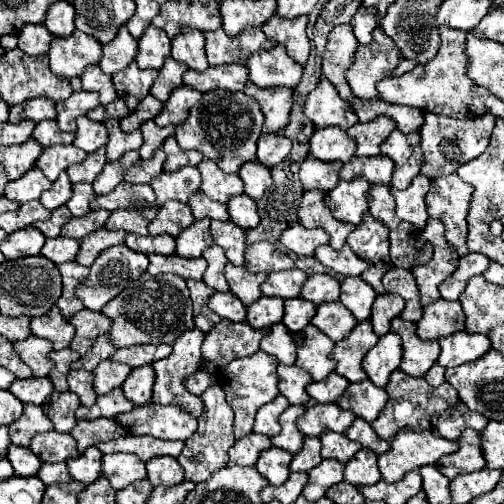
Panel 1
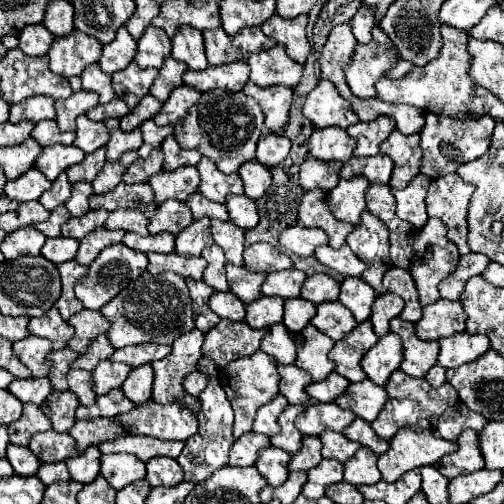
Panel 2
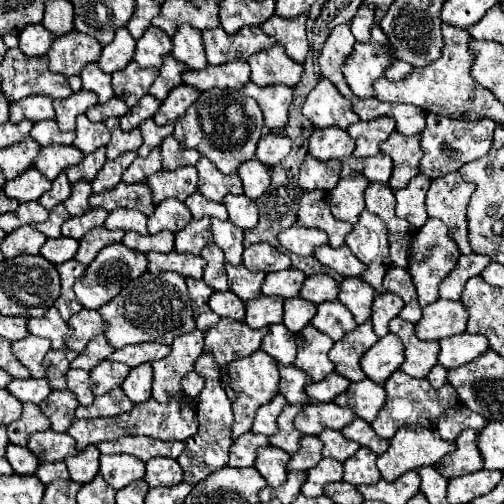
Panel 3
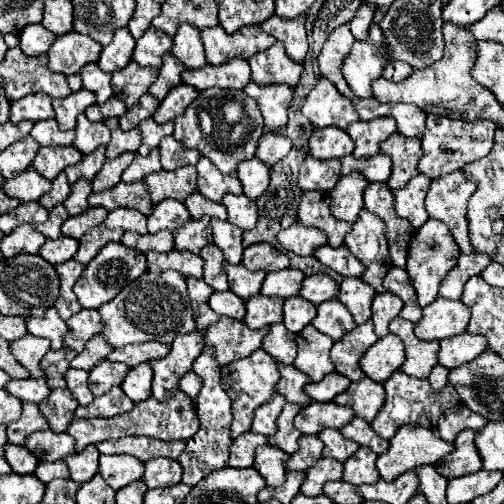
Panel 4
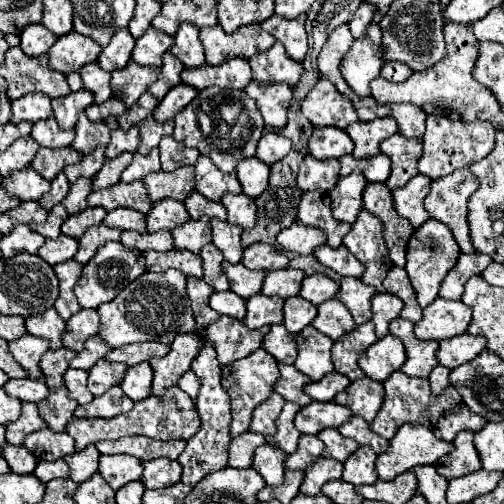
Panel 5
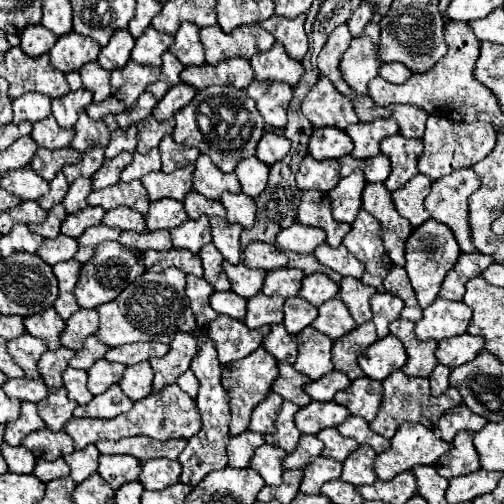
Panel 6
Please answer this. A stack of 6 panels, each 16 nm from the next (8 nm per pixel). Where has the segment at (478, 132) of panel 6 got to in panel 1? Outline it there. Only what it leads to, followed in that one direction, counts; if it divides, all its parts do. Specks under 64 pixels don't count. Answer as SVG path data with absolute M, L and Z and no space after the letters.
M424 114L424 128L420 130L420 138L422 138L420 148L424 152L422 174L428 178L448 176L456 172L462 164L482 156L490 142L494 122L496 122L494 116L480 116L476 120L464 120L464 122L444 122L444 116Z

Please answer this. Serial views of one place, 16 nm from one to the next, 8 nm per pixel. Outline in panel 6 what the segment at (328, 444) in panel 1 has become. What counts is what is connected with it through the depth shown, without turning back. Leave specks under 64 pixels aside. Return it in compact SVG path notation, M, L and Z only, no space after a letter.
M328 428L328 430L320 430L316 434L322 442L324 442L324 450L322 456L334 458L338 462L342 462L354 448L358 448L358 442L352 438L344 438L340 436L340 432L336 428Z

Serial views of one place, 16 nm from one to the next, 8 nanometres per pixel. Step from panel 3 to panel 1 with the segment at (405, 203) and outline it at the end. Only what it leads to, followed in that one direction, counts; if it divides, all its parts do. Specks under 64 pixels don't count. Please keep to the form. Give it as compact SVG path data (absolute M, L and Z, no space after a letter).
M418 174L404 190L392 188L392 194L396 198L396 216L414 224L416 228L424 228L428 220L426 202L424 202L428 188L430 188L430 178L424 174Z

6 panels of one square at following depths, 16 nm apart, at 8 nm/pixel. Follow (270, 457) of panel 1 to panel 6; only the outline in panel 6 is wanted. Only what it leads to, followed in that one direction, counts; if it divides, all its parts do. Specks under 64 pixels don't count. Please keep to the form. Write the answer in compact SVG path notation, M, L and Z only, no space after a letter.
M264 444L260 448L256 448L254 456L252 456L252 470L256 470L266 486L280 486L282 484L282 460L284 460L286 452L282 448Z

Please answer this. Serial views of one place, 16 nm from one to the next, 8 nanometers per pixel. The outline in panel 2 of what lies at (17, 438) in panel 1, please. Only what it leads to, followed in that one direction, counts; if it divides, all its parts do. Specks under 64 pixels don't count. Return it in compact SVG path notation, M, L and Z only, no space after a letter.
M24 404L22 416L8 426L8 436L12 444L26 446L32 434L44 432L44 430L52 430L52 424L44 416L44 412L36 404Z

